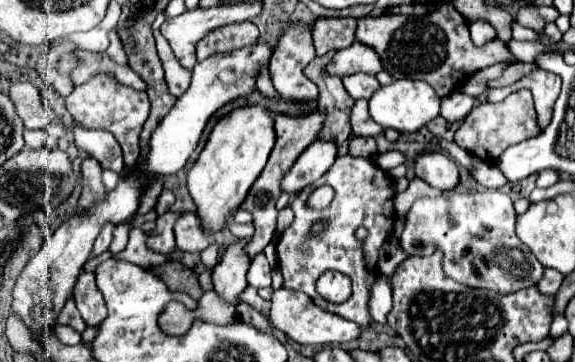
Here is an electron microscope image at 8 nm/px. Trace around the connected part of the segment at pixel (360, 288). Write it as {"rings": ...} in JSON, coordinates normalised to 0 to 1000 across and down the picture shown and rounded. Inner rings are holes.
{"rings":[[[588,428],[574,472],[567,472],[567,483],[560,483],[543,511],[529,517],[504,561],[511,583],[511,616],[487,649],[487,666],[480,677],[483,738],[494,760],[494,793],[511,798],[511,804],[529,804],[532,815],[546,826],[553,848],[574,865],[588,865],[598,881],[619,887],[623,898],[637,909],[643,898],[637,837],[640,837],[643,793],[657,771],[657,738],[654,738],[657,682],[682,644],[682,627],[685,627],[685,555],[682,550],[685,550],[682,494],[647,439]],[[560,511],[574,511],[581,522],[581,550],[567,577],[550,583],[536,572],[536,544],[550,517],[560,517]],[[550,605],[570,605],[570,627],[560,649],[536,660],[536,638]],[[619,627],[640,633],[640,655],[633,666],[623,666],[616,655]],[[570,743],[591,749],[612,771],[612,820],[602,837],[584,843],[553,815],[550,776]]]}

